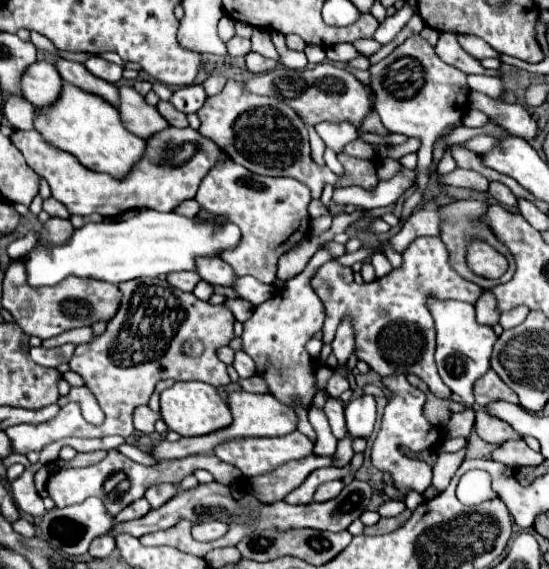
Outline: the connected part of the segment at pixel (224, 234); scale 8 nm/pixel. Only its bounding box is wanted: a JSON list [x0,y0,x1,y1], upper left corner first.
[19,210,241,286]

